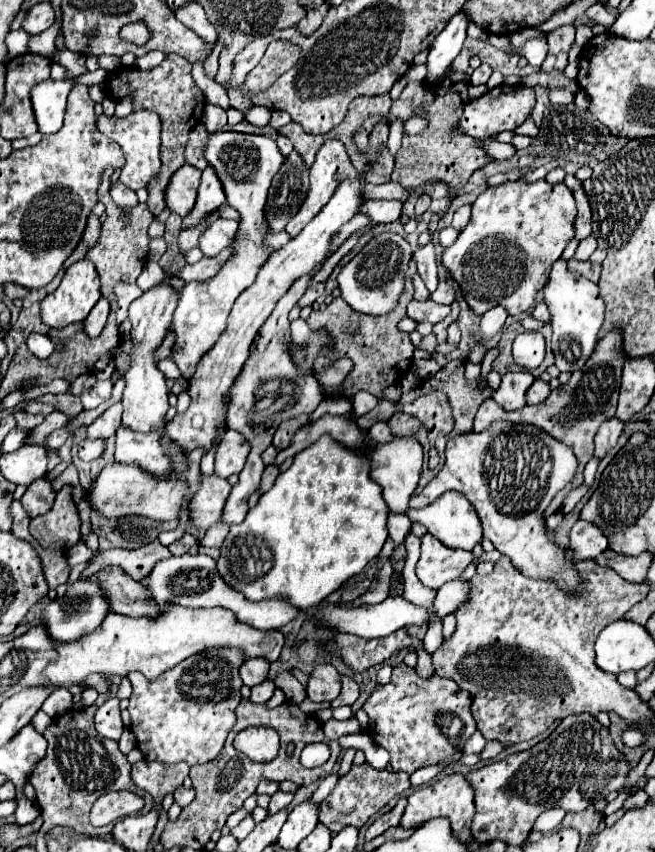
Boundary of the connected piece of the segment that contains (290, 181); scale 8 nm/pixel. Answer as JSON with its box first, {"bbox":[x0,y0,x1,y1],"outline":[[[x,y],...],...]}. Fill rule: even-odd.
{"bbox":[266,151,308,231],"outline":[[[292,151],[276,173],[266,203],[266,219],[268,225],[274,225],[274,231],[284,231],[286,221],[290,221],[294,213],[298,213],[298,209],[302,207],[302,199],[306,199],[306,189],[308,167],[302,165],[302,157]]]}

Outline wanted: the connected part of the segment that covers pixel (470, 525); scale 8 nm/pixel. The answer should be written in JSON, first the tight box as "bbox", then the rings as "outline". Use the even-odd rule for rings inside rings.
{"bbox":[406,493,482,551],"outline":[[[444,493],[432,505],[428,505],[424,509],[410,509],[406,515],[410,517],[410,521],[418,521],[418,523],[426,525],[426,529],[446,547],[472,551],[474,545],[478,545],[482,541],[482,525],[480,525],[478,515],[476,515],[474,507],[470,505],[470,501],[466,501],[458,493]]]}

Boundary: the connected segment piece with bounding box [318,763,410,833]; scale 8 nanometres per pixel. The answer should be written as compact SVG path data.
M352 765L352 769L338 779L336 787L332 793L322 801L320 811L318 811L318 821L326 825L332 833L338 833L340 829L352 825L352 827L362 827L374 817L384 805L388 805L390 799L396 795L404 793L410 787L408 773L394 773L394 771L376 771L370 765Z

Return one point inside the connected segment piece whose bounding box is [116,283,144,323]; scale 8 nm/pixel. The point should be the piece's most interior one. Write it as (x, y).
(126, 293)

